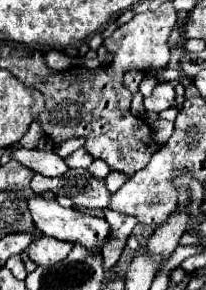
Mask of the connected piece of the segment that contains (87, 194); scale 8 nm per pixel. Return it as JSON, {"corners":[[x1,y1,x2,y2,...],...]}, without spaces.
{"corners":[[69,169,59,177,43,177,35,173,31,179,33,193,43,193,51,189,55,195,69,197,75,207,85,209,105,209,111,203,111,193,107,191,105,179,93,177,87,169]]}

